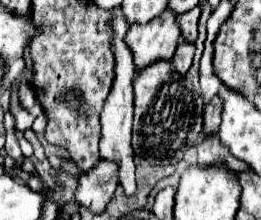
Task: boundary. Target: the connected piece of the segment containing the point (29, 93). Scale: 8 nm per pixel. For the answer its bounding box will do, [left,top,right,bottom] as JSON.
[19,83,43,117]

